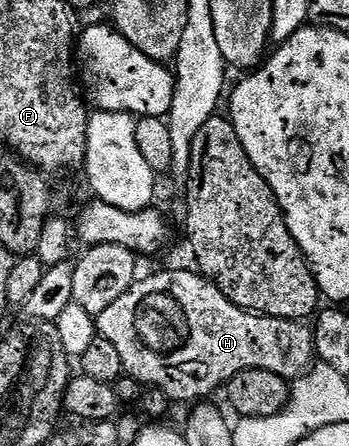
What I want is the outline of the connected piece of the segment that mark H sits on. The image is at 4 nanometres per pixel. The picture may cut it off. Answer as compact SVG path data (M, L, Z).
M165 270L150 278L142 277L126 294L119 296L107 312L96 315L96 333L115 344L128 377L139 380L144 387L162 389L174 403L193 404L213 396L209 394L220 386L222 389L244 370L275 372L286 380L296 380L309 373L315 362L317 344L314 331L310 327L308 330L304 321L250 314L227 300L214 282L190 270Z

